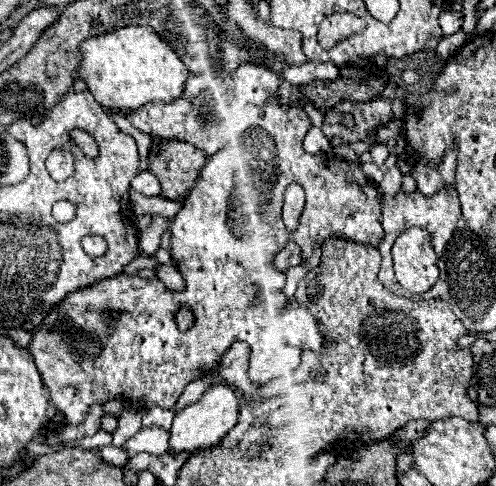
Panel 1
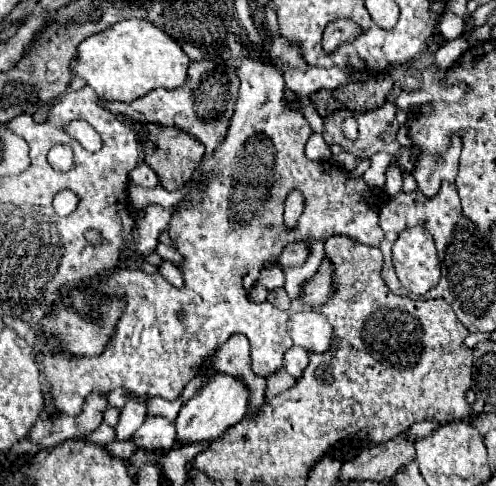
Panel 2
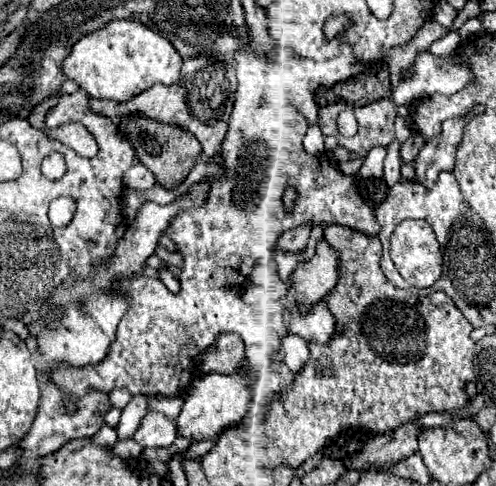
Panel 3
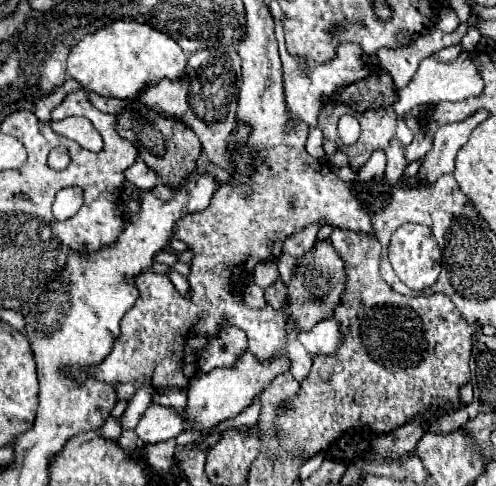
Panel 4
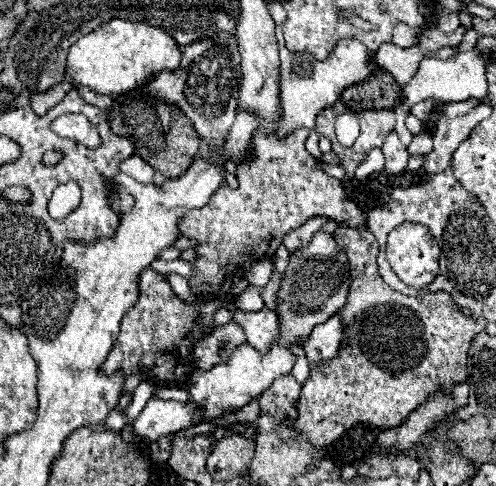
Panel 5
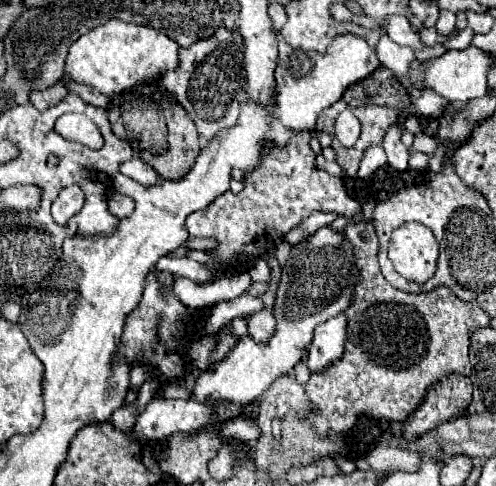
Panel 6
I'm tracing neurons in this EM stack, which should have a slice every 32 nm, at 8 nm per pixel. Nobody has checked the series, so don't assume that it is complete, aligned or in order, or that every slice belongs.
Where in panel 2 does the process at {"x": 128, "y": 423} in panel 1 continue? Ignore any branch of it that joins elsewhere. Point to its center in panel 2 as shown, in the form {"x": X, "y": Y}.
{"x": 133, "y": 415}

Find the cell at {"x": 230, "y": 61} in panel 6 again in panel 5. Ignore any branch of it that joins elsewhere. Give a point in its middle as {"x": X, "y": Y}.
{"x": 206, "y": 86}

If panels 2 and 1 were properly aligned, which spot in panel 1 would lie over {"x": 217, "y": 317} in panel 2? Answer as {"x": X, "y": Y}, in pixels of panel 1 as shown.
{"x": 218, "y": 323}

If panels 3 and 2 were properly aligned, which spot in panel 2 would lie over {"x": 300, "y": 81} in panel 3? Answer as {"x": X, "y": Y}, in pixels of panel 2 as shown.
{"x": 302, "y": 86}

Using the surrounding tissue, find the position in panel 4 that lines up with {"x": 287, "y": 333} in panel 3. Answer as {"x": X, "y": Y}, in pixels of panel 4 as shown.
{"x": 291, "y": 343}

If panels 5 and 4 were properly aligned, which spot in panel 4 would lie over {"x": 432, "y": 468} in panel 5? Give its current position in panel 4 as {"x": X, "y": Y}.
{"x": 437, "y": 466}

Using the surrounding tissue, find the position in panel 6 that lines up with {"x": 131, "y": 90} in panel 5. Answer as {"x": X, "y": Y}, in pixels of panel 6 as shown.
{"x": 133, "y": 93}

